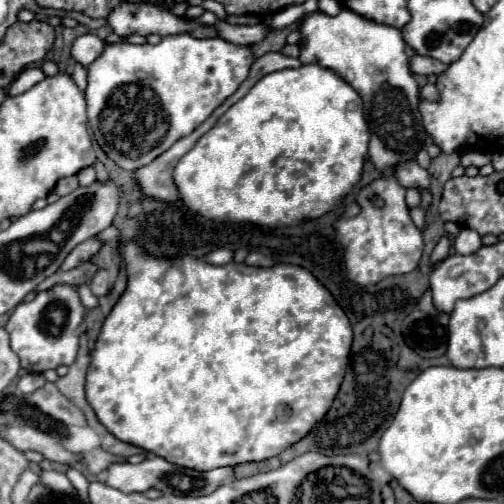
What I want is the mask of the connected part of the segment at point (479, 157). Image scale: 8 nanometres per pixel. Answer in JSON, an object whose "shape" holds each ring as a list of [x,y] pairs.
{"shape":[[[466,151],[466,153],[462,153],[462,165],[464,167],[470,167],[470,165],[482,167],[486,163],[490,163],[490,153],[482,153],[482,151]]]}

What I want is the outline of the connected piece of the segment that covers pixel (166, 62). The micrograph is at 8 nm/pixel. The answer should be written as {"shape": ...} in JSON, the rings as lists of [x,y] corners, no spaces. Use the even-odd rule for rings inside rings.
{"shape":[[[168,35],[158,45],[106,43],[104,53],[88,67],[88,121],[98,145],[122,169],[140,169],[170,149],[178,139],[190,135],[208,115],[230,97],[248,77],[254,55],[250,47],[216,39],[196,39],[192,35]]]}

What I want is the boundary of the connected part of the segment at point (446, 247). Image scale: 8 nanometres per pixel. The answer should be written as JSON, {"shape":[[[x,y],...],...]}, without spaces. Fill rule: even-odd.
{"shape":[[[442,237],[440,241],[438,241],[438,245],[436,245],[436,249],[432,251],[432,255],[430,255],[430,259],[432,259],[432,263],[438,263],[438,261],[442,261],[442,259],[446,259],[448,257],[448,253],[450,253],[450,237]]]}

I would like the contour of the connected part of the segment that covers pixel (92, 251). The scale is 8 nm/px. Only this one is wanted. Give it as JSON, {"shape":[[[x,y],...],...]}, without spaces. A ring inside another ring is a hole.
{"shape":[[[92,237],[92,239],[88,239],[88,241],[80,243],[80,247],[74,247],[72,253],[68,255],[68,259],[64,259],[64,263],[62,263],[60,269],[62,269],[62,271],[70,271],[70,269],[78,267],[80,263],[88,261],[90,257],[94,257],[94,255],[100,251],[100,247],[102,247],[102,243],[100,243],[96,237]]]}

